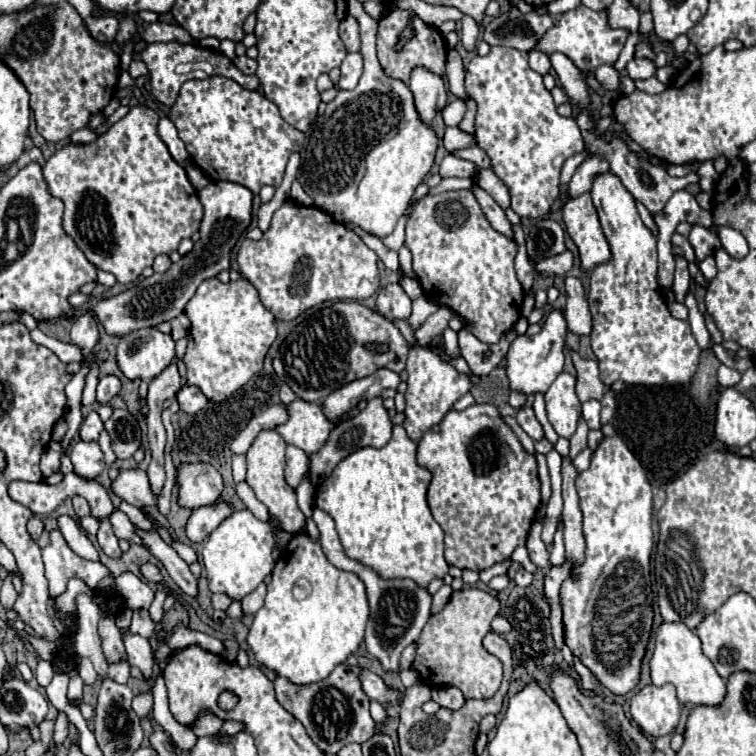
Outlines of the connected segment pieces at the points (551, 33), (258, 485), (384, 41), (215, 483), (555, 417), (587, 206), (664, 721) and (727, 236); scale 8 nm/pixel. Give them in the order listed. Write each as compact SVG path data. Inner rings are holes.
M578 6L574 10L568 10L562 14L560 22L556 26L552 26L538 42L532 50L542 50L546 54L554 54L554 52L562 52L566 54L582 72L594 72L598 66L602 64L614 64L620 56L620 50L624 48L624 42L628 38L628 32L618 28L610 28L606 24L606 10L602 12L594 12L592 8L586 6Z
M262 430L256 436L250 450L246 452L246 464L248 464L246 484L254 490L256 498L270 510L270 514L274 514L280 520L282 528L286 532L296 534L304 526L304 514L296 504L294 488L290 488L284 480L284 450L286 450L286 442L274 430Z
M388 2L388 12L378 20L378 60L382 64L382 70L388 78L394 78L394 80L402 80L404 84L410 82L410 72L416 68L416 66L422 66L438 76L444 76L444 68L446 68L446 54L448 54L448 48L446 48L446 40L444 36L434 28L434 26L428 26L424 20L420 20L412 10L400 10L400 8L394 8L392 2ZM406 28L412 28L414 36L410 40L404 42L402 48L398 48L400 44L400 34L406 30Z
M188 462L178 466L178 504L182 508L210 506L222 494L222 476L208 462Z
M560 374L544 392L548 420L554 426L556 434L562 438L570 438L576 432L576 424L580 418L580 400L574 392L574 384L574 376Z
M586 192L580 198L568 200L564 206L564 224L578 246L582 268L590 270L598 264L606 264L612 258L610 244L600 228L592 196Z
M672 684L666 686L644 686L630 700L630 716L640 726L640 730L650 738L660 738L672 734L680 722L682 704L676 698L676 688Z
M716 226L716 234L718 234L722 246L726 248L726 252L730 252L730 256L734 256L734 258L746 256L748 244L746 244L744 236L738 230L726 228L726 226Z

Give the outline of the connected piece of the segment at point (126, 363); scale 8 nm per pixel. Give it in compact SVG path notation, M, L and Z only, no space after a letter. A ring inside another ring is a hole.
M142 328L122 336L116 354L118 366L130 380L152 380L174 360L174 340L156 328Z

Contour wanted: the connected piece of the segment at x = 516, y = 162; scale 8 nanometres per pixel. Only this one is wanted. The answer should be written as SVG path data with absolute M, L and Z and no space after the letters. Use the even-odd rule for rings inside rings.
M492 46L486 56L474 56L466 68L466 96L476 102L476 144L492 162L494 174L510 192L510 208L520 218L544 218L560 193L560 173L570 156L581 152L585 145L574 118L564 118L556 112L552 94L544 88L542 76L528 66L528 52Z

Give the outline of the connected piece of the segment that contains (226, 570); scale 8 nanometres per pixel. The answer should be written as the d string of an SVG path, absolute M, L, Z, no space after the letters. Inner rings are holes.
M248 510L232 512L204 542L202 562L208 576L210 592L222 592L232 600L242 600L246 594L256 590L256 586L274 570L272 560L274 536L272 528L254 518Z

